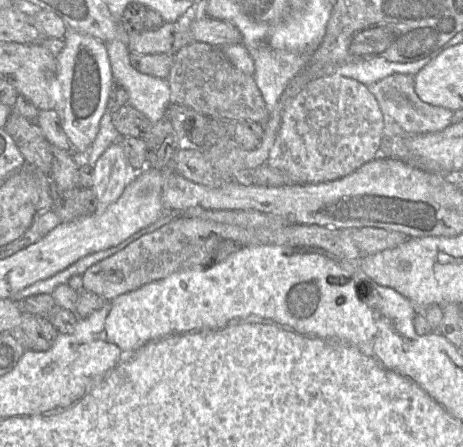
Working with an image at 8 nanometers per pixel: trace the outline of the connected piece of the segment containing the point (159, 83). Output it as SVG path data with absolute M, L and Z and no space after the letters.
M118 39L105 42L111 65L113 81L122 85L128 93L128 103L142 112L152 123L166 117L171 102L171 92L167 80L141 73L134 69L129 61L127 45Z

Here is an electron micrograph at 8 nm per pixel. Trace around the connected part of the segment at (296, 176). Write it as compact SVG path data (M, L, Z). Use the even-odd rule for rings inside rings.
M332 75L309 82L283 109L282 120L265 165L287 174L294 184L317 184L346 177L379 156L384 117L376 98L362 83Z

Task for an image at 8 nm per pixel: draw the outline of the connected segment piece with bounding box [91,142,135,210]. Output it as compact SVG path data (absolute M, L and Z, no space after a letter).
M121 143L111 144L94 166L94 184L91 188L98 199L98 210L106 209L119 199L133 173Z

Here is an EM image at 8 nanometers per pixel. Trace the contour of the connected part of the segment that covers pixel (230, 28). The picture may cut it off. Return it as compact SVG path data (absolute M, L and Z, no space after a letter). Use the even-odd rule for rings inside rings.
M210 17L192 18L190 31L194 41L216 47L243 44L241 32L232 24Z

